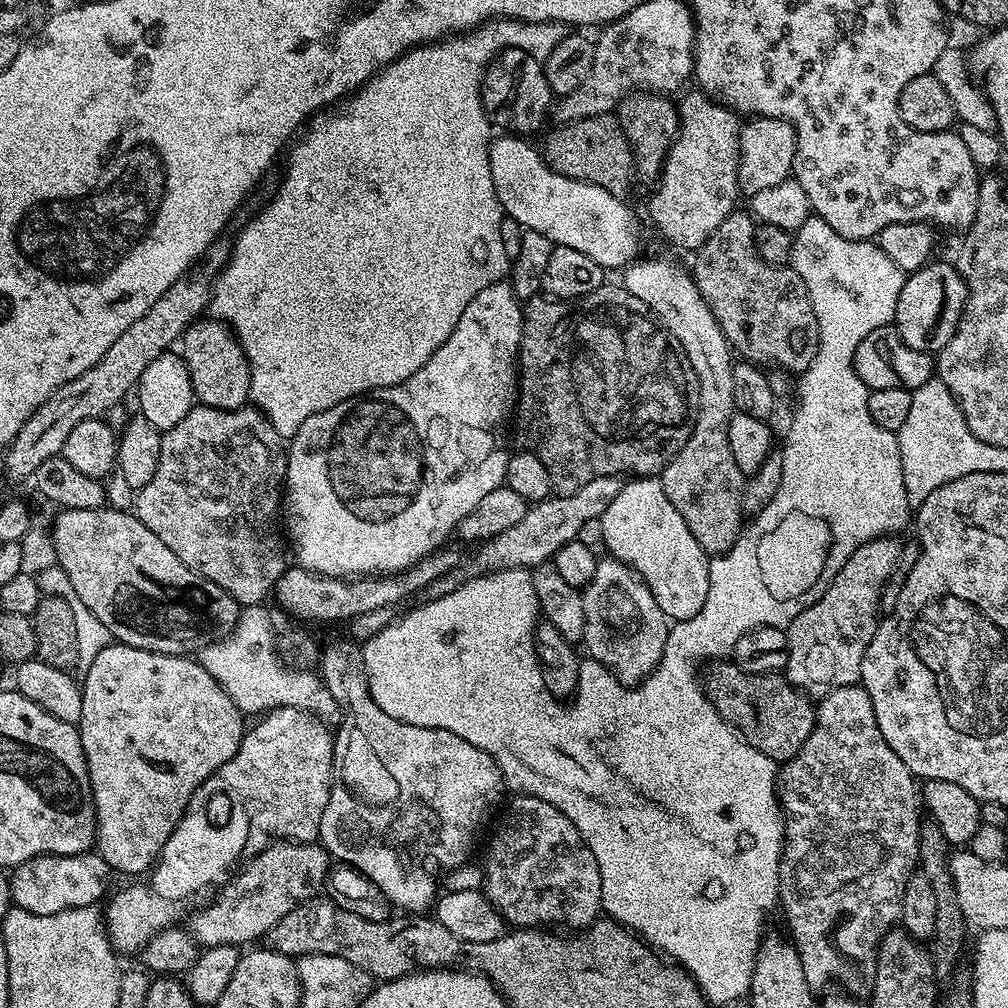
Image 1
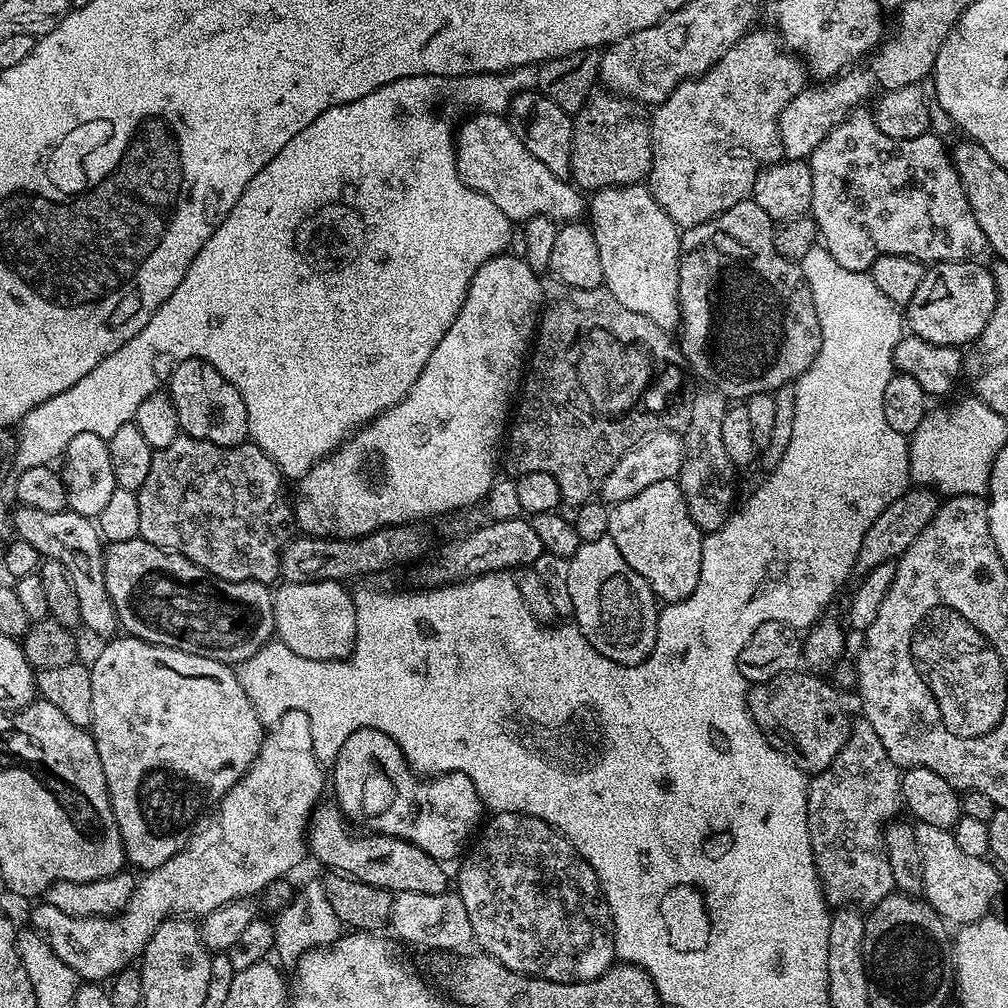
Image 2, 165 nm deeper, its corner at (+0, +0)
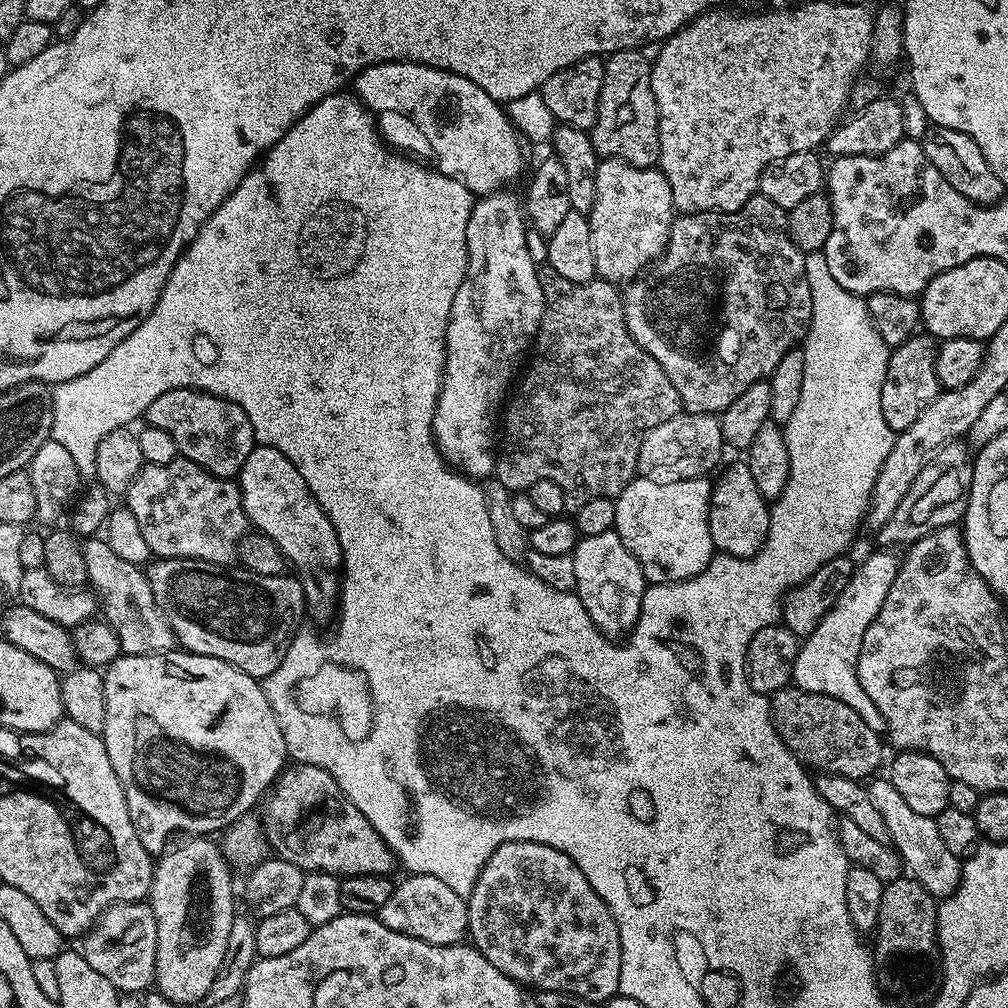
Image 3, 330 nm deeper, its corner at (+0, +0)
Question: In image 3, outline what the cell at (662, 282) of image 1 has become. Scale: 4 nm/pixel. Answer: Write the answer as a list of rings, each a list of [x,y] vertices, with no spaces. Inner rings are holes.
[[[601,159],[596,171],[594,206],[591,212],[587,213],[587,217],[590,226],[590,243],[594,246],[597,277],[617,286],[635,280],[649,265],[664,255],[664,248],[668,244],[668,231],[672,229],[674,219],[670,182],[666,182],[664,173],[659,167],[639,168],[630,166],[630,162]]]

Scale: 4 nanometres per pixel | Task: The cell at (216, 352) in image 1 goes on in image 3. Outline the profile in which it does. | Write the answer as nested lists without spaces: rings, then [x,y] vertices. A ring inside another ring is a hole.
[[[171,388],[166,390],[166,394],[158,394],[158,398],[150,402],[150,406],[143,414],[143,419],[151,427],[166,430],[166,434],[174,438],[176,451],[183,459],[202,466],[215,476],[239,477],[241,466],[246,462],[250,450],[258,443],[254,430],[250,426],[250,418],[246,418],[246,410],[242,410],[242,406],[238,406],[233,400],[223,400],[209,392],[202,392],[199,388]]]

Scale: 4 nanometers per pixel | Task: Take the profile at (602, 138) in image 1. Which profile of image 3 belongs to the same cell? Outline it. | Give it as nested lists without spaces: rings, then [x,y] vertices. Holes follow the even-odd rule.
[[[627,48],[604,60],[602,94],[598,98],[598,118],[590,129],[597,157],[630,162],[630,166],[655,168],[660,162],[660,115],[650,86],[652,66],[643,51]]]

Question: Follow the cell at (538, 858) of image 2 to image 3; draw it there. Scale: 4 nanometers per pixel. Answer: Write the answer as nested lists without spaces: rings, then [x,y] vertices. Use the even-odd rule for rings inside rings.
[[[506,842],[490,854],[490,858],[482,866],[478,878],[474,882],[474,890],[466,897],[468,902],[468,936],[471,943],[490,962],[490,966],[498,966],[502,974],[506,974],[511,980],[521,986],[529,984],[532,990],[545,992],[565,992],[574,994],[578,998],[586,998],[597,1002],[607,1002],[611,996],[617,995],[620,990],[620,967],[622,966],[622,953],[620,950],[620,931],[616,925],[616,919],[608,903],[590,886],[586,874],[578,870],[578,866],[562,850],[554,846],[546,846],[542,842]]]

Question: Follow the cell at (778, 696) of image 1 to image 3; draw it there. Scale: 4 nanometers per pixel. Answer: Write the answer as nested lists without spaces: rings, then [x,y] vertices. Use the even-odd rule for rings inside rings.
[[[789,686],[771,693],[770,707],[772,721],[782,742],[809,769],[816,768],[821,773],[844,776],[859,782],[867,781],[876,774],[871,772],[879,770],[884,760],[885,741],[881,733],[870,730],[870,726],[858,718],[858,710],[846,706],[846,702]]]

